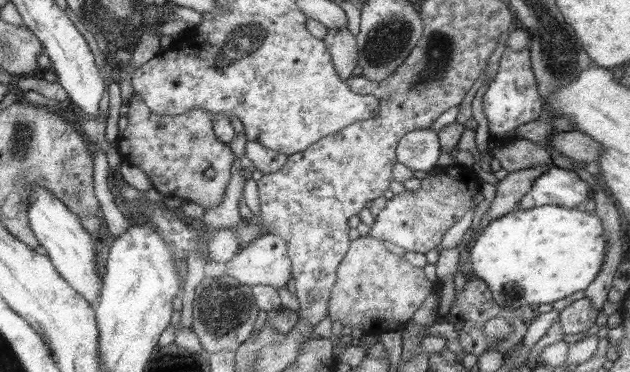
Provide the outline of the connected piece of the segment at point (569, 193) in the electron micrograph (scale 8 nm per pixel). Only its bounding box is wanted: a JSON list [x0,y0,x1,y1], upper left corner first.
[518,165,591,210]

